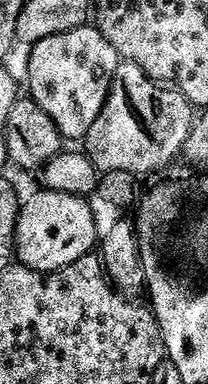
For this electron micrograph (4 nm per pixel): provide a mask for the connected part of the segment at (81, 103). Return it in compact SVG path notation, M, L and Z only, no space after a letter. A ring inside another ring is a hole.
M85 26L58 33L31 45L32 57L28 60L28 88L31 99L58 126L65 141L80 140L87 137L88 131L98 122L104 103L108 100L108 91L112 89L112 79L116 68L121 64L120 55L100 35L96 26Z

